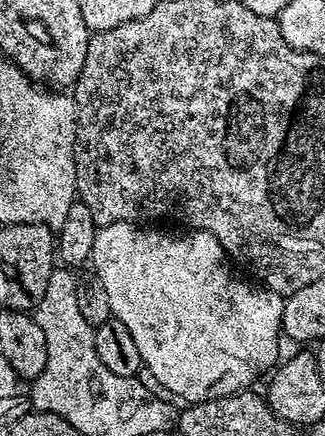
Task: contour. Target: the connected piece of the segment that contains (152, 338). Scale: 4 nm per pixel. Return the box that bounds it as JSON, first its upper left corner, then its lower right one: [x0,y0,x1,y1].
[90,223,283,404]

